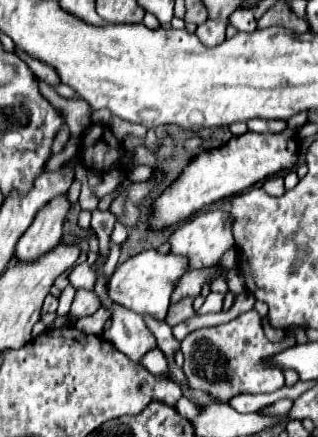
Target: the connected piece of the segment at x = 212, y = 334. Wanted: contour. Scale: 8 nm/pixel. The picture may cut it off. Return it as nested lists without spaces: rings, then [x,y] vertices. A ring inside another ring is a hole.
[[[248,310],[242,316],[234,318],[228,324],[202,328],[192,334],[188,334],[182,340],[182,354],[184,354],[184,372],[190,380],[190,386],[206,390],[214,396],[218,396],[222,402],[230,400],[238,394],[268,394],[276,392],[284,386],[284,374],[282,370],[274,370],[264,366],[264,360],[272,356],[274,352],[282,352],[284,348],[292,346],[294,334],[282,342],[274,344],[264,336],[262,318],[256,310]]]

